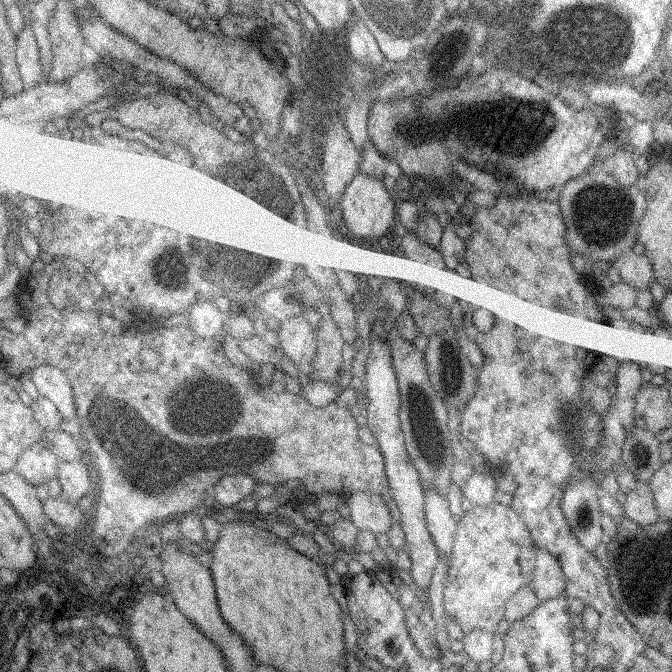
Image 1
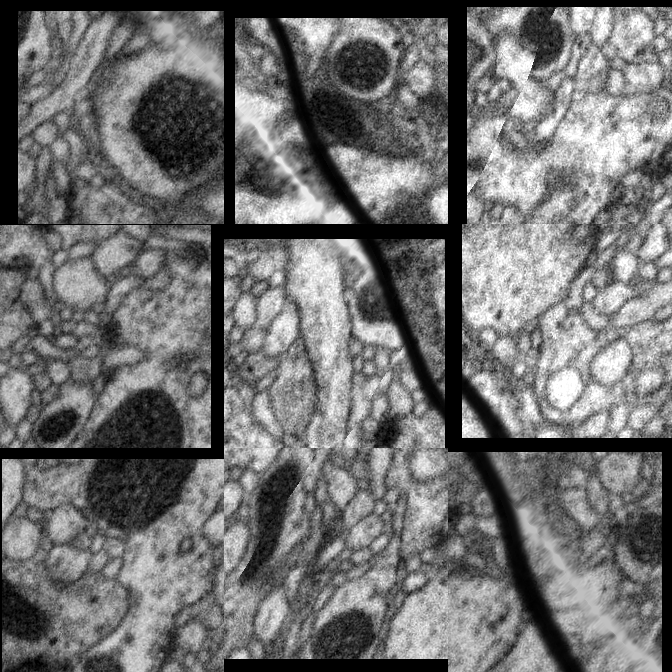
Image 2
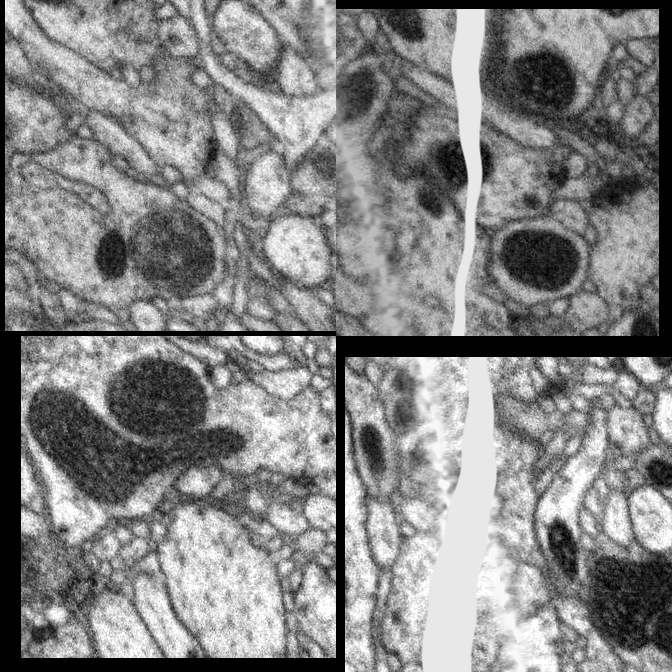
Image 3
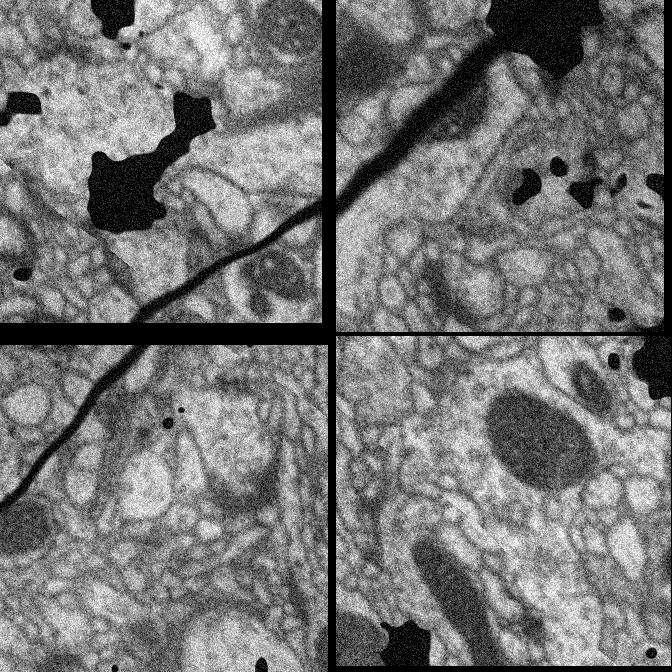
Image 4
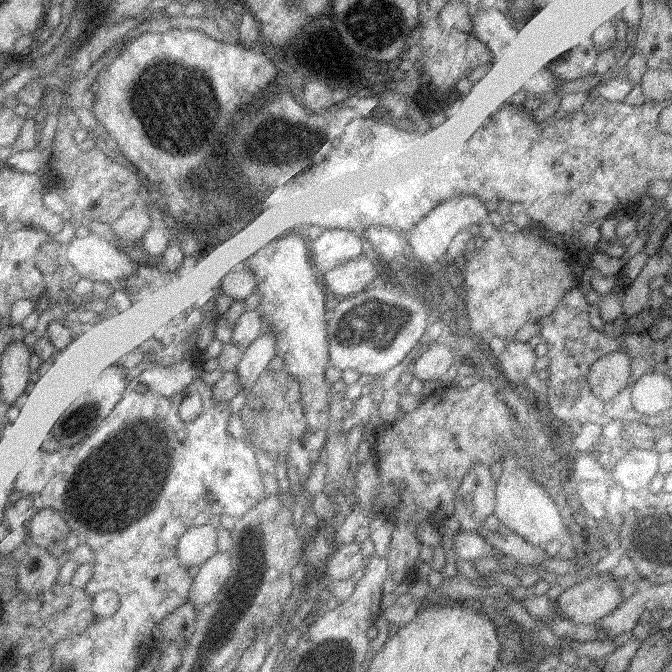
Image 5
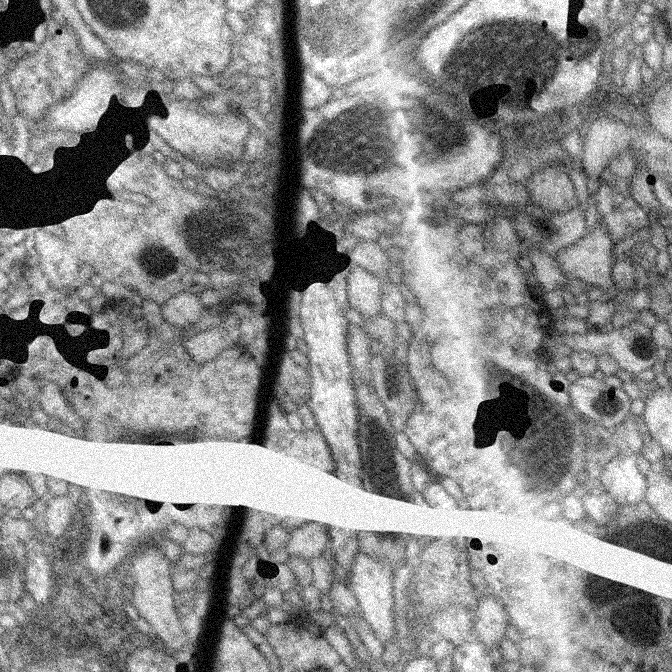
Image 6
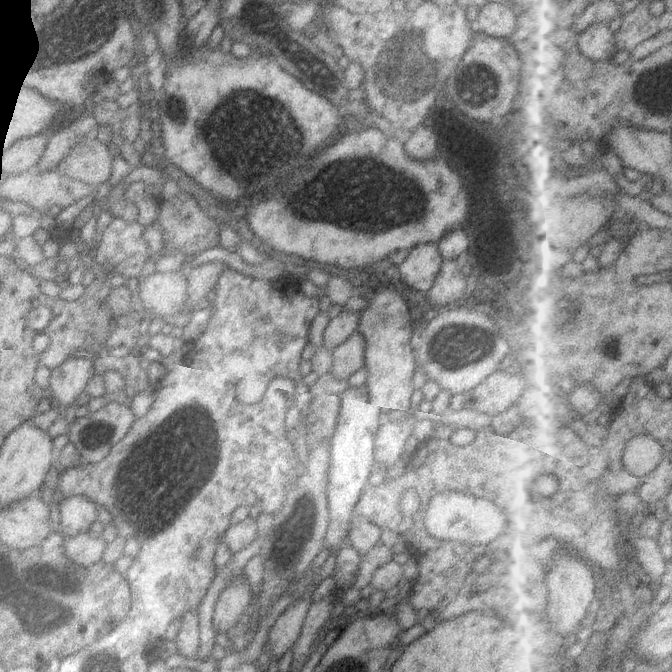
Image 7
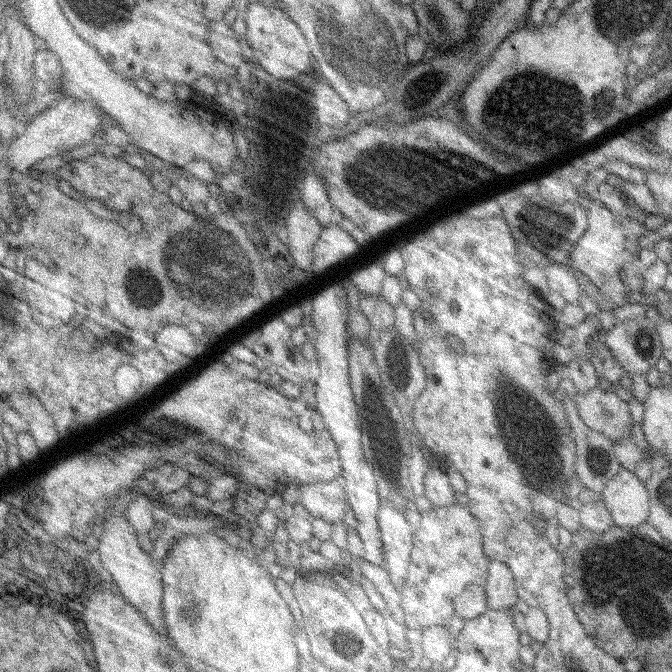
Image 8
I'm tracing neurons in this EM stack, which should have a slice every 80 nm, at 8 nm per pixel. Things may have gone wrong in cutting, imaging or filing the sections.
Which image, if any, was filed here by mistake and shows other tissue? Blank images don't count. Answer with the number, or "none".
none

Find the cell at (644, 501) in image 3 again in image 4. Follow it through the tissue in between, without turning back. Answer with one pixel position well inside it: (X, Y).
(604, 491)

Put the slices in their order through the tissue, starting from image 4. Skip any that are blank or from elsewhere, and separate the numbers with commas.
4, 5, 2, 7, 6, 8, 1, 3

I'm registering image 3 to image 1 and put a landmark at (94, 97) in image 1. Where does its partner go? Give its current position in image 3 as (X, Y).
(17, 138)

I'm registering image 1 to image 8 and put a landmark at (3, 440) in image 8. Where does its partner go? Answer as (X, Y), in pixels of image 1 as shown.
(31, 411)

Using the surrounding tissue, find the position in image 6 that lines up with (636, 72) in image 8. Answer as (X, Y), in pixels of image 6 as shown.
(621, 8)

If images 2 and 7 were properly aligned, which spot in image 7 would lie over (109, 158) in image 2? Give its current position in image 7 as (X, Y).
(185, 165)

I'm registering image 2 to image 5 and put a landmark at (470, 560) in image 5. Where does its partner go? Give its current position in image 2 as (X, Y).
(482, 537)

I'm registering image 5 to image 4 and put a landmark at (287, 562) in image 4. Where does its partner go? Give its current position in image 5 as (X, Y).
(378, 573)

